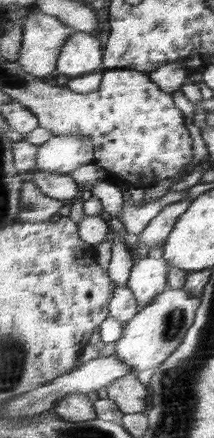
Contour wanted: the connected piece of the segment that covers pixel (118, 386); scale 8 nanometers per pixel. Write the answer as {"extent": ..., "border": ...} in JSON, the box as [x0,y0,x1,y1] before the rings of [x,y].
{"extent":[108,371,148,414],"border":[[[138,371],[117,379],[108,387],[108,395],[115,399],[125,414],[142,413],[148,409],[148,387],[138,379]]]}

